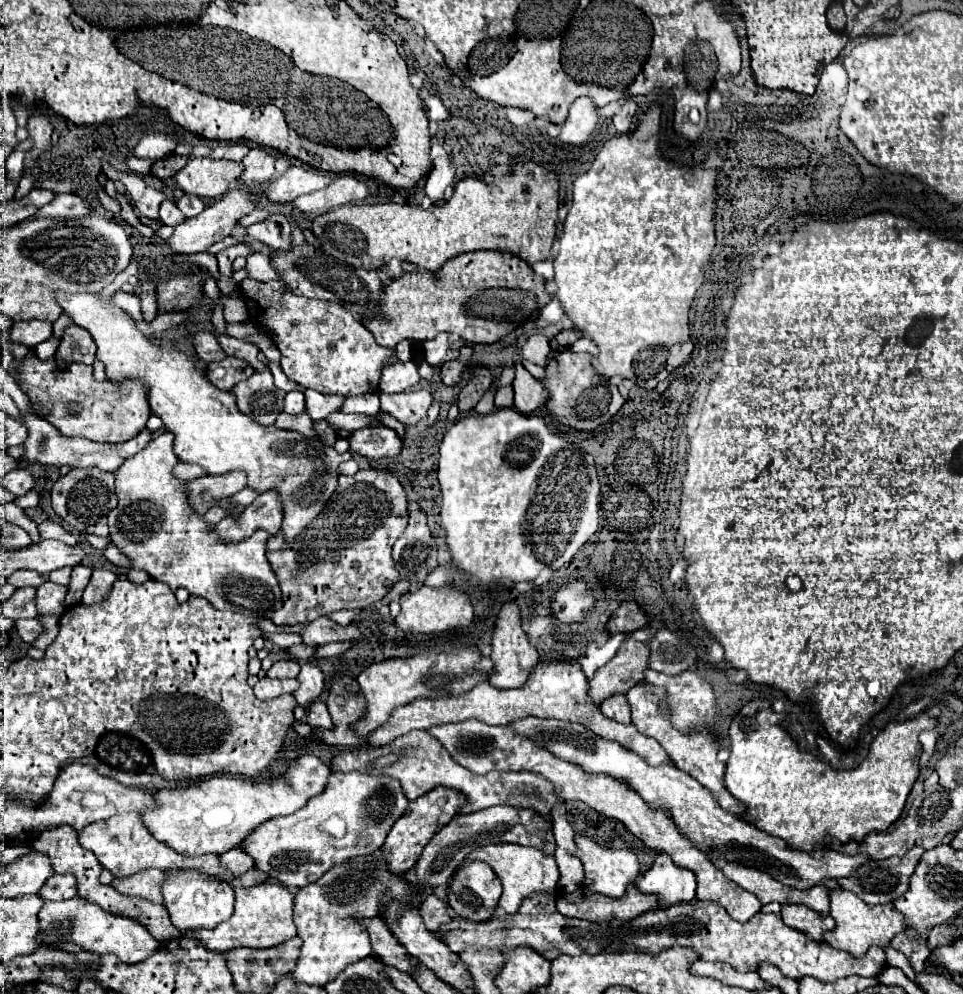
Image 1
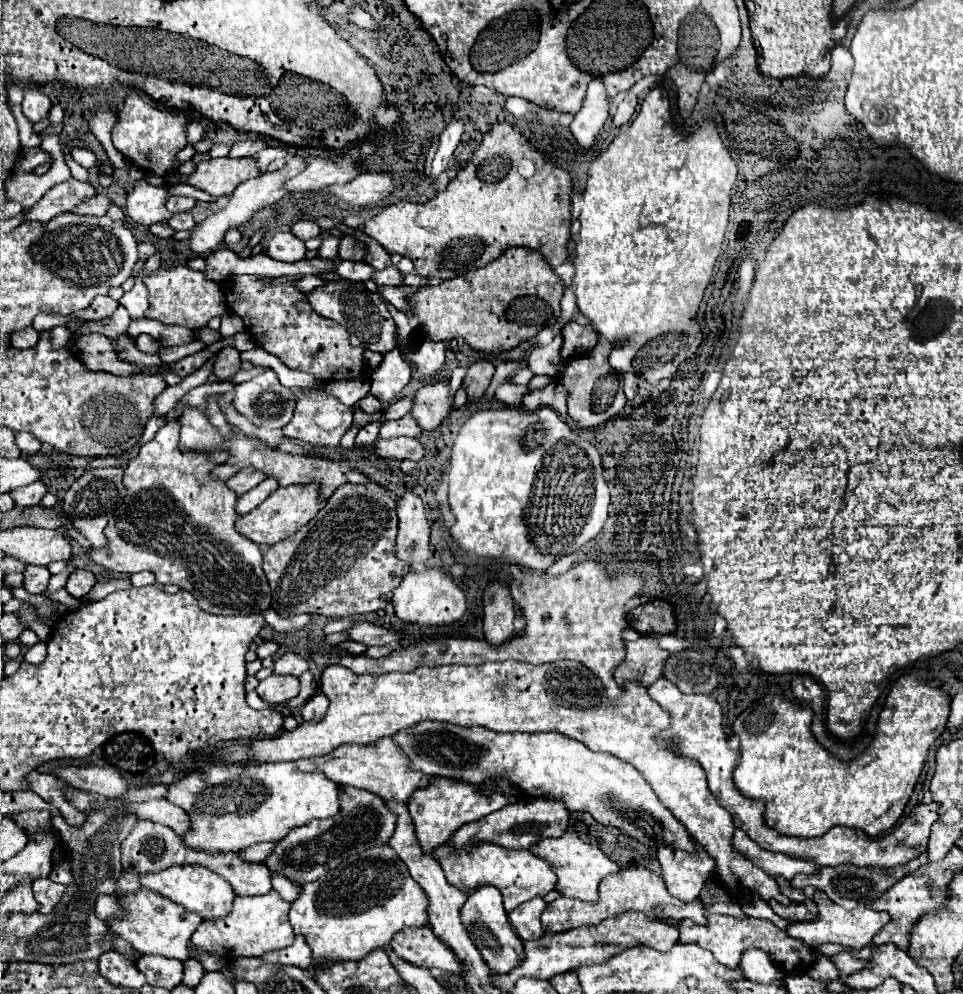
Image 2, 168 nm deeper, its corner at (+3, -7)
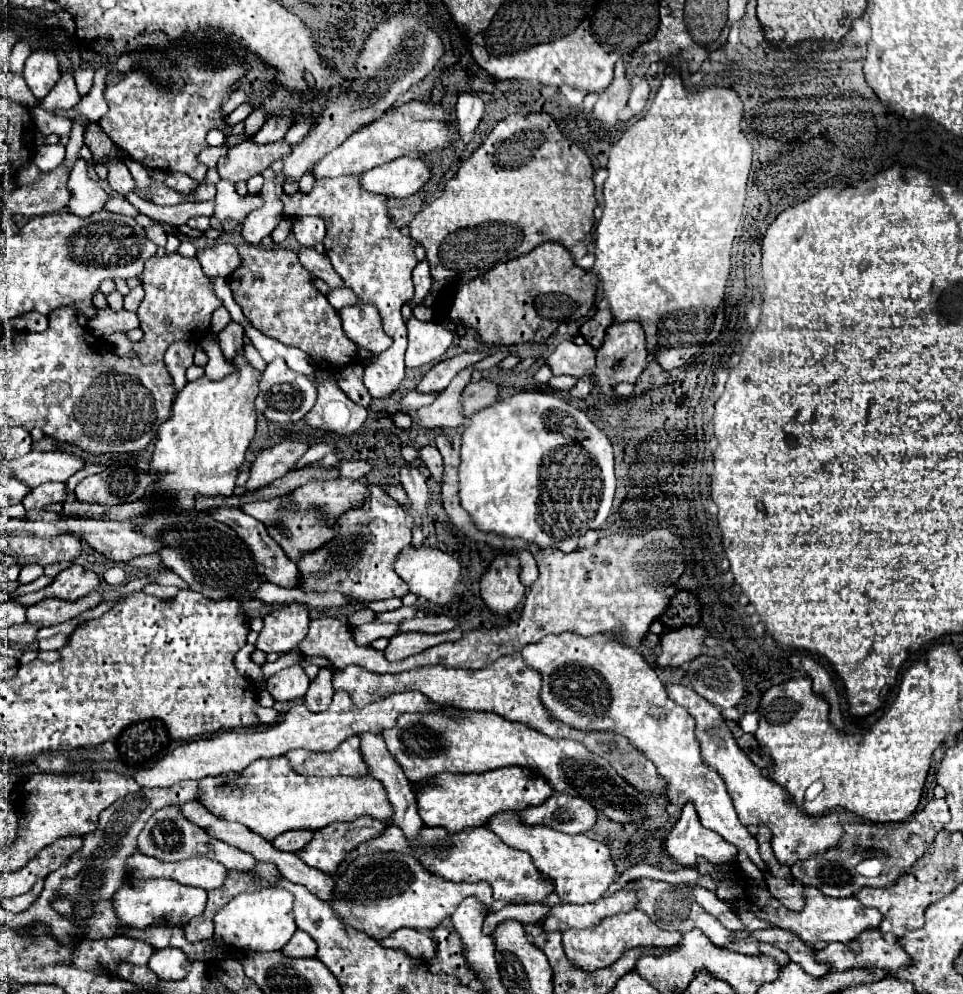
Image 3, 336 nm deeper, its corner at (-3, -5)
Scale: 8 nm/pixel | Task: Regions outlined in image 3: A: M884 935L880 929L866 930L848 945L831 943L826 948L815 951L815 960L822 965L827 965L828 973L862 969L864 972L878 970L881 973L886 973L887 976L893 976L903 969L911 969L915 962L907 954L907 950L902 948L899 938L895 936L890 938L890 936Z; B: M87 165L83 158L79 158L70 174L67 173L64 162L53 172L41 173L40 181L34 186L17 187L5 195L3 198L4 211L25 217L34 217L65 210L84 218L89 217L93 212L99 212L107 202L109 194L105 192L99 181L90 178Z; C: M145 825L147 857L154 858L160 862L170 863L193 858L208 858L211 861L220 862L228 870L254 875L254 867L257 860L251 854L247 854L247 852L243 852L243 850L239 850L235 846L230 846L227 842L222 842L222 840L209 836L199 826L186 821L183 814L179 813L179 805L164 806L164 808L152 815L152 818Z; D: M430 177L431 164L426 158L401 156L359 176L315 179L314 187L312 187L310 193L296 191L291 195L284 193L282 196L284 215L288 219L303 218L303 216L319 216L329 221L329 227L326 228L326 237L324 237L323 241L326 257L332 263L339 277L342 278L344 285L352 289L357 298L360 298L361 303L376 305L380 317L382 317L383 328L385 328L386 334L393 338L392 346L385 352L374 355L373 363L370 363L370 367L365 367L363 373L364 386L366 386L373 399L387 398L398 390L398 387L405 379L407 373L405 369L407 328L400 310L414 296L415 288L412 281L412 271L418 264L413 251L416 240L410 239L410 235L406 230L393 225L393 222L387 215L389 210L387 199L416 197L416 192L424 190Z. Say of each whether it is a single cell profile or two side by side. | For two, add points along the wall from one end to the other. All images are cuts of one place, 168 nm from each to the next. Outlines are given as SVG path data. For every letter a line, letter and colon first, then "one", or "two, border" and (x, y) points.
A: one
B: two, border (70, 174), (66, 180), (68, 200), (64, 209)
C: one
D: two, border (359, 176), (358, 183), (364, 189), (380, 193), (387, 198)

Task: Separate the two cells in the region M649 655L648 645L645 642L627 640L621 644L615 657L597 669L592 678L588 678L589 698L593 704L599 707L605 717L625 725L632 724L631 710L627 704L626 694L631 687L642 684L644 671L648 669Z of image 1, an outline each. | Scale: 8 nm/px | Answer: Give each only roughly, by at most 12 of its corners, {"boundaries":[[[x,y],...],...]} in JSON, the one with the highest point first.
{"boundaries":[[[627,640],[588,678],[601,705],[642,684],[648,645]],[[626,695],[609,697],[598,707],[605,717],[632,724]]]}

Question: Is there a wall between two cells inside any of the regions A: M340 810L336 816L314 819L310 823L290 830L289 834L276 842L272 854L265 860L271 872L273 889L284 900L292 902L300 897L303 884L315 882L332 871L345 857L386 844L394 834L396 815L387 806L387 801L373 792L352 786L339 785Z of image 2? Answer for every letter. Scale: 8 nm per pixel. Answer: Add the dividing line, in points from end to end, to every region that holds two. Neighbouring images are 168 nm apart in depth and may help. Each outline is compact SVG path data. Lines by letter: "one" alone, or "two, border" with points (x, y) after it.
A: two, border (271, 873), (282, 874), (301, 885)

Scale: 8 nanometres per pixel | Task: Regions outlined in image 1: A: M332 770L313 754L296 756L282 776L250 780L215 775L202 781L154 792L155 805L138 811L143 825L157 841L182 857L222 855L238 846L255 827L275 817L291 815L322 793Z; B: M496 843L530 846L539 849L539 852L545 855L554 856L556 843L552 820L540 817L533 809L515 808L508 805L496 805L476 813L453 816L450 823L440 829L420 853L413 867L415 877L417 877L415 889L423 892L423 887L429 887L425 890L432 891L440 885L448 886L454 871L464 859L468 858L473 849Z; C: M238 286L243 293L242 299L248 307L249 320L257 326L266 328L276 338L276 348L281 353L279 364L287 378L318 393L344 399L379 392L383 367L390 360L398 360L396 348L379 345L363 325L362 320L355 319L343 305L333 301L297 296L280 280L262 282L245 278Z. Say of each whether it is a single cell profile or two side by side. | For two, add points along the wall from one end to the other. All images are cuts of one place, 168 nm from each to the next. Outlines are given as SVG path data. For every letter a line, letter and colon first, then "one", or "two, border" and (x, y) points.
A: one
B: one
C: one

